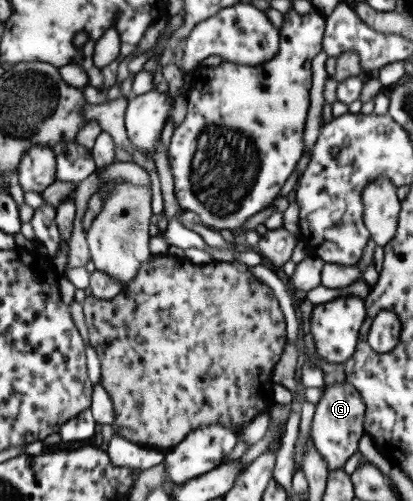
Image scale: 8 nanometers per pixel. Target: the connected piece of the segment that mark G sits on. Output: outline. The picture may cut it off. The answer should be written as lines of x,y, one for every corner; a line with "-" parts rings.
349,381
324,386
323,394
316,404
309,432
317,452
327,461
329,470
343,469
345,462
358,452
359,440
365,434
366,410
362,394
359,394

